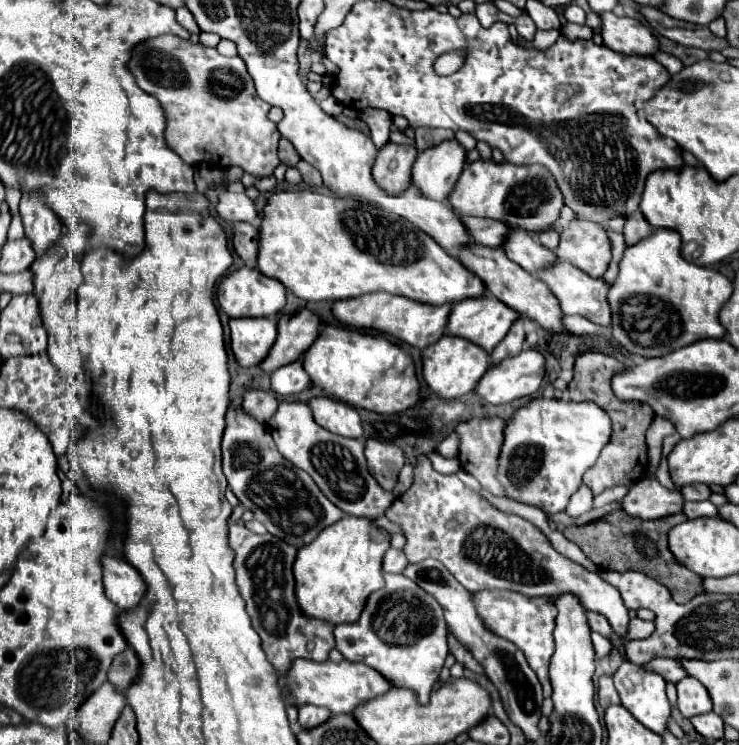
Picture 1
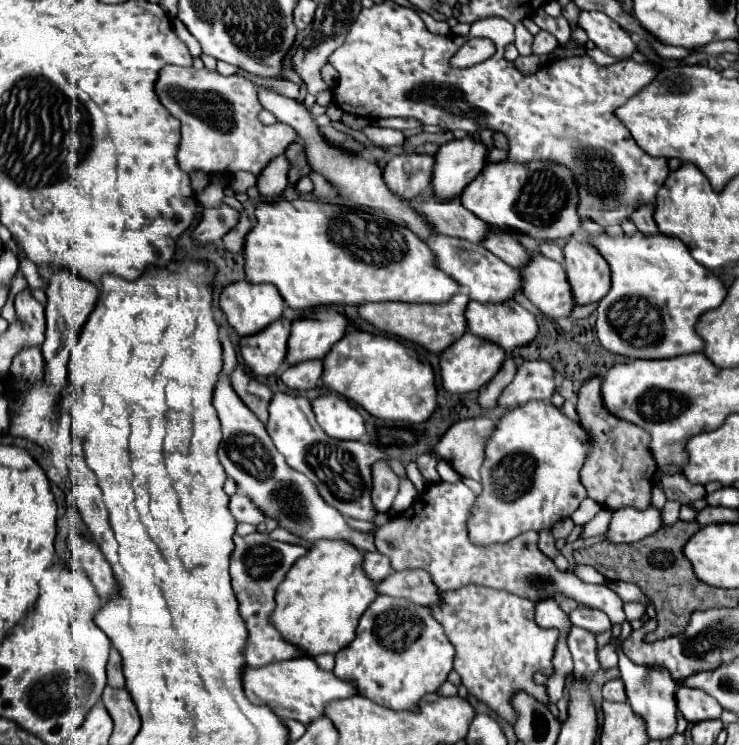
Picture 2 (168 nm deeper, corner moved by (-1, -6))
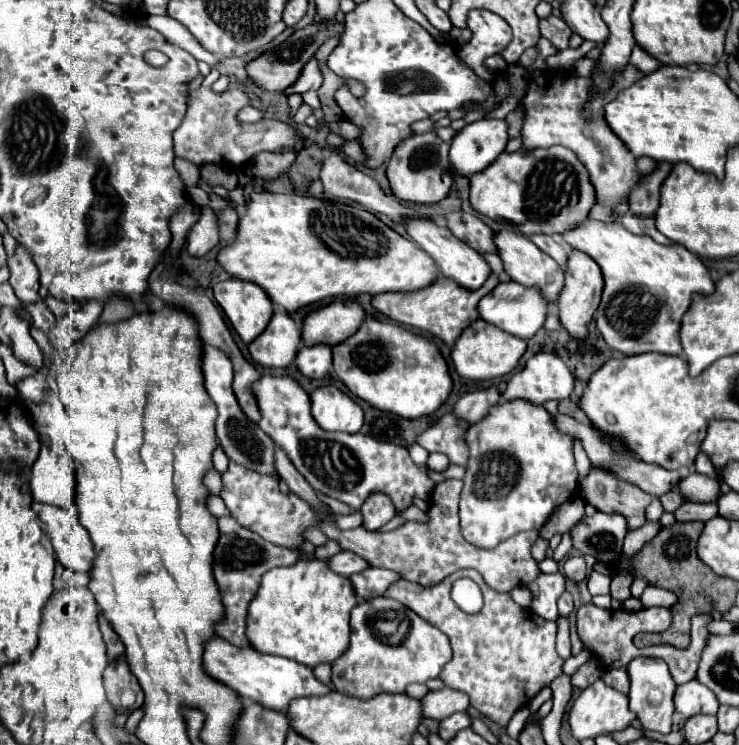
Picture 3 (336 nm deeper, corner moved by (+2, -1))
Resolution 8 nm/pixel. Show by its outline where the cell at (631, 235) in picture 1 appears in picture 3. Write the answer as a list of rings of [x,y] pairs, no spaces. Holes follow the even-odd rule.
[[[657,162],[657,168],[641,178],[641,182],[631,190],[631,210],[639,216],[653,216],[659,208],[659,188],[669,174],[669,162]]]

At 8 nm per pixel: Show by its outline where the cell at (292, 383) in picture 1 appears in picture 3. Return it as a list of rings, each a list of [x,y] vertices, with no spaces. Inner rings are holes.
[[[315,344],[315,346],[303,346],[297,354],[297,366],[299,370],[309,376],[309,378],[325,378],[329,376],[331,370],[331,362],[333,362],[333,354],[331,354],[331,346],[325,344]]]

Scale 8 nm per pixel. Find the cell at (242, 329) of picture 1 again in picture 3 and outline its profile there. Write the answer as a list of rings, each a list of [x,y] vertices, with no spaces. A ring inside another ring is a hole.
[[[275,312],[265,332],[249,344],[251,358],[261,366],[285,368],[289,366],[301,346],[301,328],[289,314]]]

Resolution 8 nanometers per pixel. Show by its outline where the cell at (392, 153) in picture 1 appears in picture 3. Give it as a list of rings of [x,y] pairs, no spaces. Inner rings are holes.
[[[435,132],[413,134],[407,140],[399,142],[389,164],[387,178],[393,194],[403,202],[413,204],[435,204],[447,198],[453,186],[453,168],[449,162],[449,144],[443,142]]]

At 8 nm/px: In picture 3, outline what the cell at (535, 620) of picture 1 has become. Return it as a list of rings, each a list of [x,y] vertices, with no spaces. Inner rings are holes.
[[[459,570],[431,588],[399,580],[383,596],[401,602],[425,622],[447,634],[453,658],[445,664],[439,678],[445,686],[465,692],[469,696],[469,706],[499,726],[507,726],[521,706],[525,706],[553,678],[561,676],[563,660],[555,652],[557,624],[529,614],[517,606],[509,594],[489,590],[475,570]],[[463,576],[477,582],[483,592],[485,606],[477,614],[461,612],[451,600],[451,586]]]

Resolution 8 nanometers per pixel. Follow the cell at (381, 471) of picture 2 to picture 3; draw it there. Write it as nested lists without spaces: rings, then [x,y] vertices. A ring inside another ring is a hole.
[[[371,494],[363,502],[359,512],[363,516],[361,526],[369,532],[377,532],[381,526],[385,526],[395,516],[395,506],[385,494]]]

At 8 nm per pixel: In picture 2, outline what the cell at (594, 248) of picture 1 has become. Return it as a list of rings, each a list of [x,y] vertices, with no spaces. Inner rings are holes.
[[[570,237],[564,245],[564,267],[576,305],[600,301],[610,291],[608,261],[590,241],[578,241]]]

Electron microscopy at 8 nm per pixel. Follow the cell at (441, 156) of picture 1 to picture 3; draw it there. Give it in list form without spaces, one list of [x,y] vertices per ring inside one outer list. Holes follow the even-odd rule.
[[[483,118],[467,124],[451,142],[449,160],[453,160],[453,172],[461,176],[473,176],[485,170],[507,146],[509,124],[497,118]]]

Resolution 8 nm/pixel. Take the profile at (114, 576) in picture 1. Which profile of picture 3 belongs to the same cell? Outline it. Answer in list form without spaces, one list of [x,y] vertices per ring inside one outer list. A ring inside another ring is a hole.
[[[33,502],[33,510],[37,512],[59,562],[73,572],[89,572],[95,552],[87,530],[77,520],[77,512],[41,502]]]

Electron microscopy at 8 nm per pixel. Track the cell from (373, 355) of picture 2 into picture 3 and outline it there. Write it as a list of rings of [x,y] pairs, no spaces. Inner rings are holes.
[[[365,318],[351,338],[333,346],[333,370],[355,396],[403,418],[431,416],[453,390],[449,366],[431,338],[375,318]]]

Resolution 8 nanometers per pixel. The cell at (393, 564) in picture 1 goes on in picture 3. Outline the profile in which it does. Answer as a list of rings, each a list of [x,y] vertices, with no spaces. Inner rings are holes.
[[[341,550],[339,554],[331,556],[327,560],[327,566],[335,572],[335,574],[341,574],[341,576],[351,576],[359,570],[365,570],[369,568],[367,562],[361,562],[361,558],[357,558],[357,554],[349,552],[349,550]]]

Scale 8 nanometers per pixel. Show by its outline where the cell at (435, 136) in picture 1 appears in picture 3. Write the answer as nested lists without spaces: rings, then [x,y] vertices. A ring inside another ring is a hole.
[[[347,140],[339,150],[341,150],[349,160],[353,160],[353,162],[365,162],[363,148],[359,146],[359,142],[357,142],[357,140]]]

